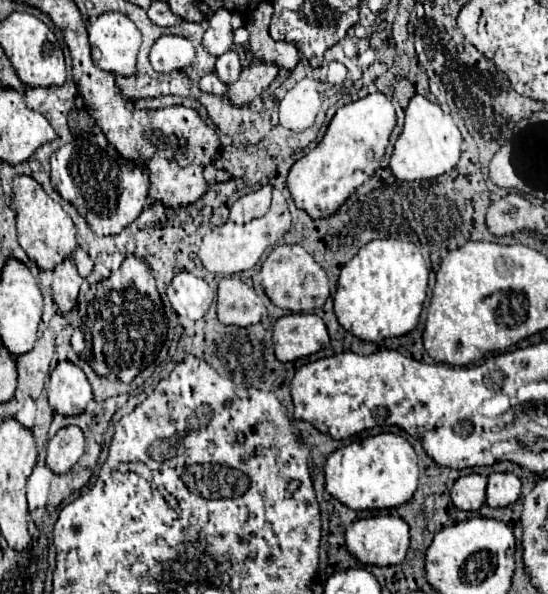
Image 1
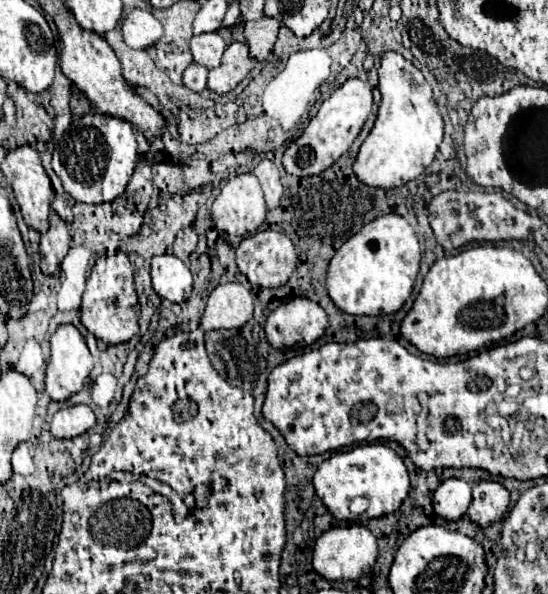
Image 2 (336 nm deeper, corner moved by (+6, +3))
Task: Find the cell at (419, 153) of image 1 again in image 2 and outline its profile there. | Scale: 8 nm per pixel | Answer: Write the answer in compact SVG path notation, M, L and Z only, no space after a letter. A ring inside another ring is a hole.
M386 51L380 57L378 89L382 93L382 101L380 101L380 107L378 107L378 117L376 117L376 123L374 123L370 135L360 145L360 151L356 155L356 161L354 161L352 169L358 177L358 181L362 181L364 185L394 189L394 187L400 187L400 185L416 179L434 161L438 145L442 143L442 115L438 111L432 89L430 89L428 81L424 79L422 71L418 67L414 67L410 61L406 61L396 51Z

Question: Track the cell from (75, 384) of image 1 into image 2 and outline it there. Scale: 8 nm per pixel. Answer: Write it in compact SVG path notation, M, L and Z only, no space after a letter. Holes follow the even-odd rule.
M70 323L60 325L56 329L56 333L50 337L50 349L52 349L52 355L50 355L50 361L46 367L46 393L50 395L52 401L66 401L68 397L72 397L74 393L78 393L84 387L84 383L94 367L94 359L86 347L86 339Z

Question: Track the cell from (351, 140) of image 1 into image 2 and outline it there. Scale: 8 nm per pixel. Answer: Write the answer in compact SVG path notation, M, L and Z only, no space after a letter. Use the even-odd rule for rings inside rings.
M348 79L340 85L318 109L318 113L310 119L304 133L288 145L282 155L282 165L290 175L310 177L328 169L340 155L344 155L352 141L358 137L362 125L366 123L372 111L372 89L370 83L362 79Z

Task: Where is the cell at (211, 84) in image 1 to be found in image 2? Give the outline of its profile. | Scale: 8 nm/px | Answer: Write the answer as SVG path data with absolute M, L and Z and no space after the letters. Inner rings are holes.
M192 63L192 65L188 65L188 69L186 69L184 75L182 75L182 83L184 83L188 89L200 93L200 91L206 89L206 77L208 77L208 69L206 69L204 65Z

